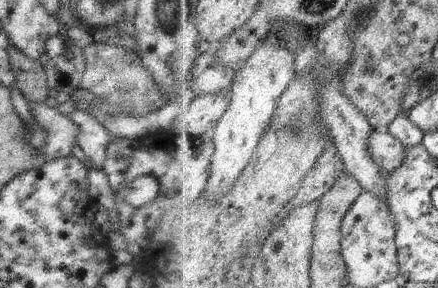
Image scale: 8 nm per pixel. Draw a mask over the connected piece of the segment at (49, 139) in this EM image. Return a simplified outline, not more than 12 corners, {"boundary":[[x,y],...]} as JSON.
{"boundary":[[57,107],[31,110],[47,161],[72,155],[79,126]]}

